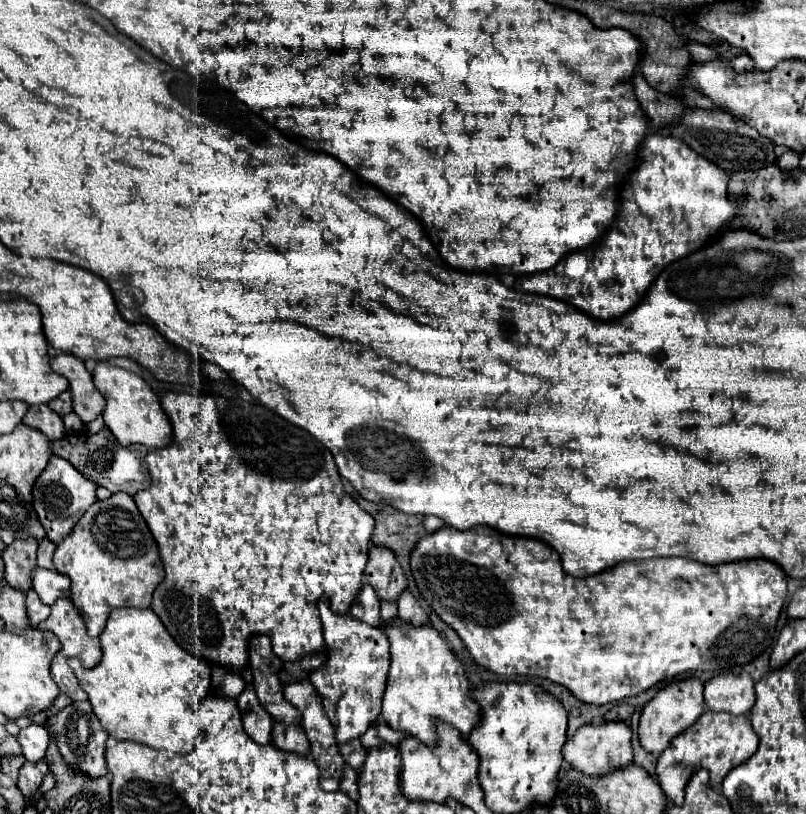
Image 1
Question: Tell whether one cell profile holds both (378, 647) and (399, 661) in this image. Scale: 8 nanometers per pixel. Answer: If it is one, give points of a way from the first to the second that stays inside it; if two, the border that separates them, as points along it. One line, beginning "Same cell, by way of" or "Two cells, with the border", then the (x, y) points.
Two cells, with the border (379, 627), (384, 632), (384, 635), (386, 635), (390, 644), (390, 668), (381, 704), (380, 720)

